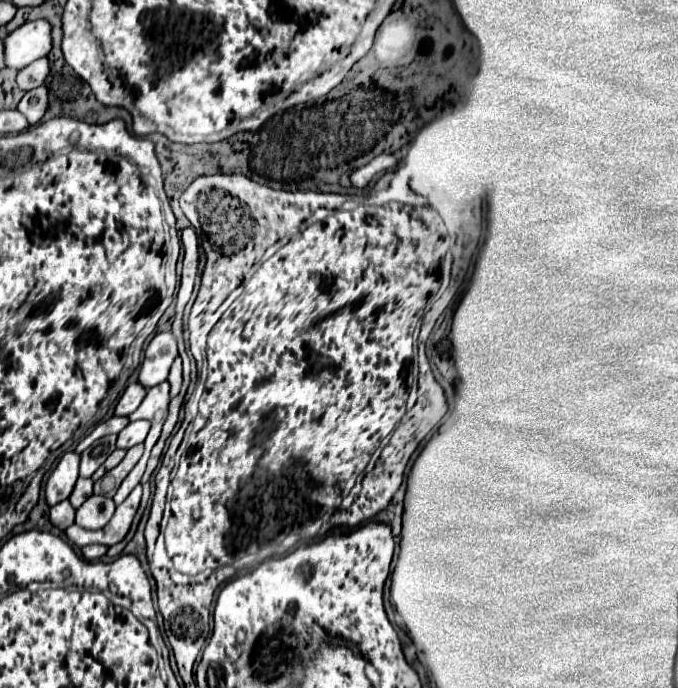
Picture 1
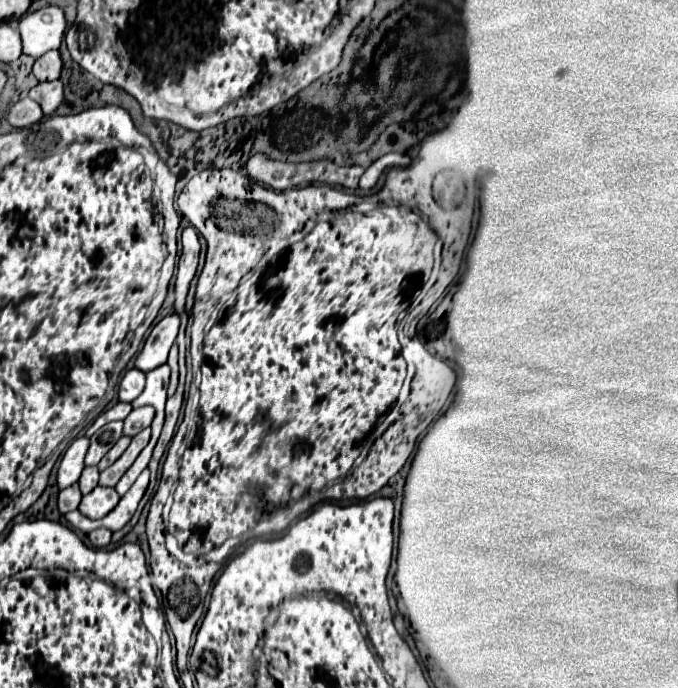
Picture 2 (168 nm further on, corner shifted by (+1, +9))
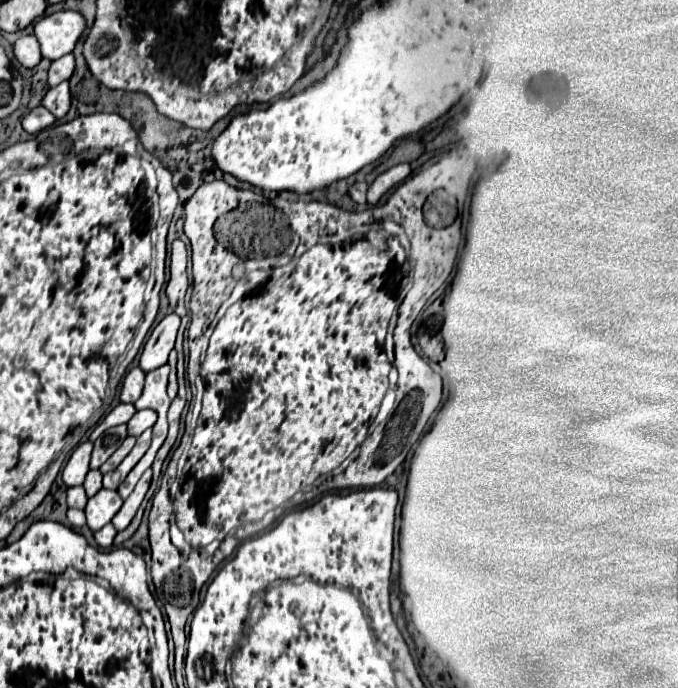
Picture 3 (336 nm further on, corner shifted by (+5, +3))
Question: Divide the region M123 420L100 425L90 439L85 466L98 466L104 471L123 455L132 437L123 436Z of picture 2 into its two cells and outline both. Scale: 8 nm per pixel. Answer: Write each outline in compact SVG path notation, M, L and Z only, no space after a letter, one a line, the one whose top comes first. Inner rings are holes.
M123 420L100 425L90 439L88 452L85 455L85 466L98 466L106 453L123 436Z
M122 436L122 438L114 444L114 447L104 455L104 458L98 462L98 470L104 471L104 469L107 469L112 463L116 462L116 460L123 455L124 451L126 451L126 448L130 446L131 442L132 437Z

